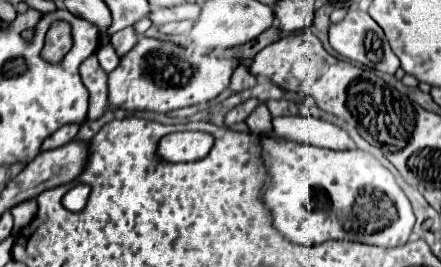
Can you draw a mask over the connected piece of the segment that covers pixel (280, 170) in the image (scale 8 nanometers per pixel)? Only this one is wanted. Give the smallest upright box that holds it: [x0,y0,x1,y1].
[262,134,416,246]

